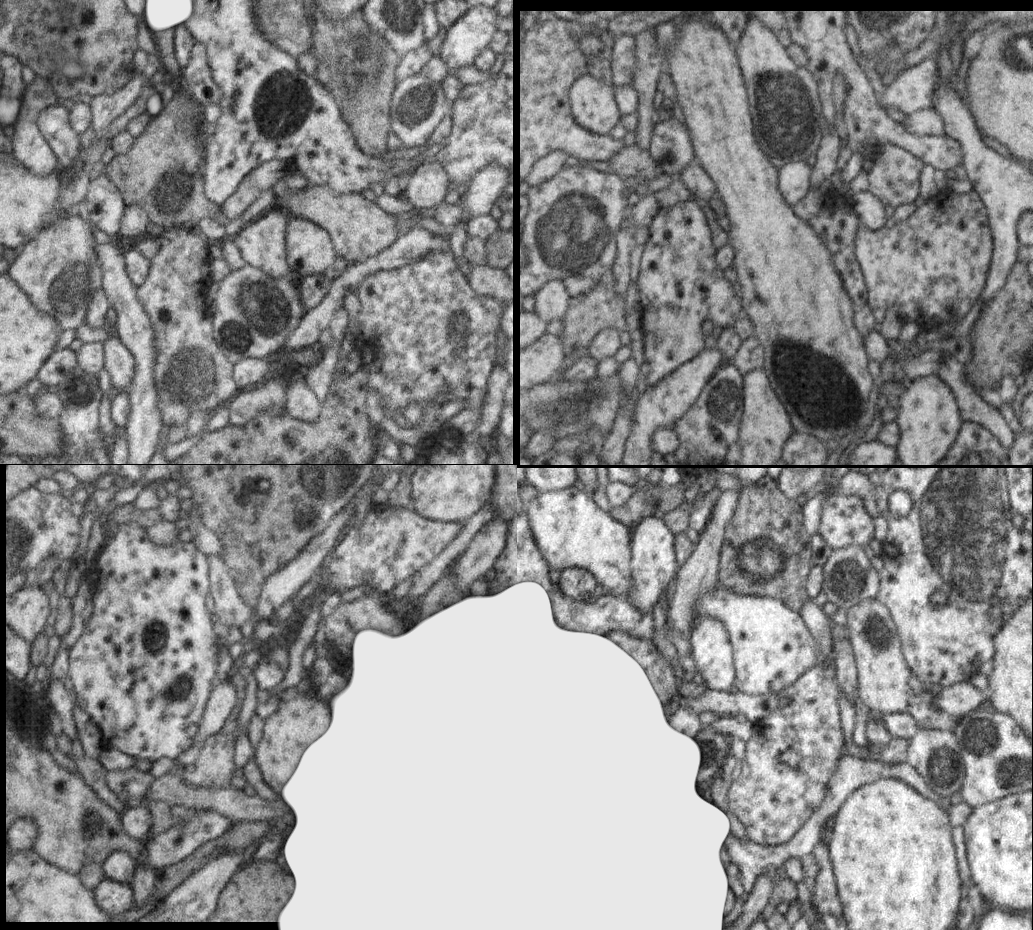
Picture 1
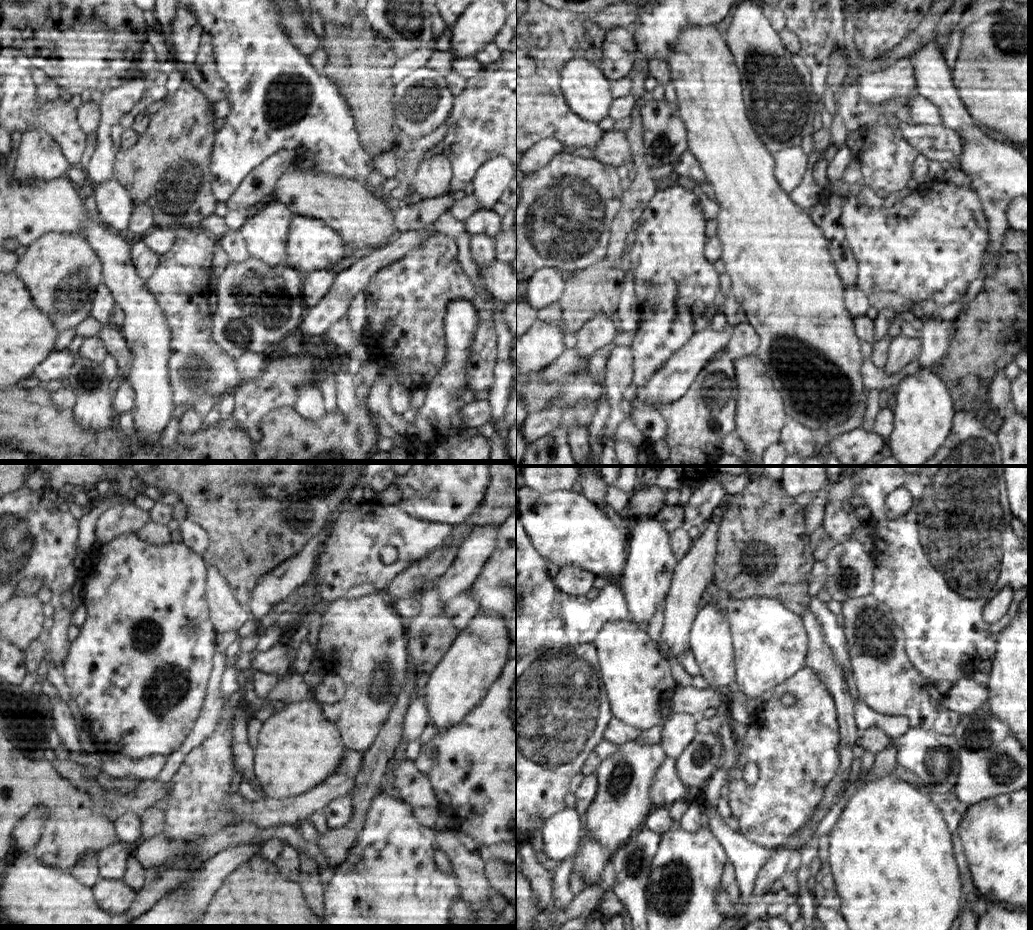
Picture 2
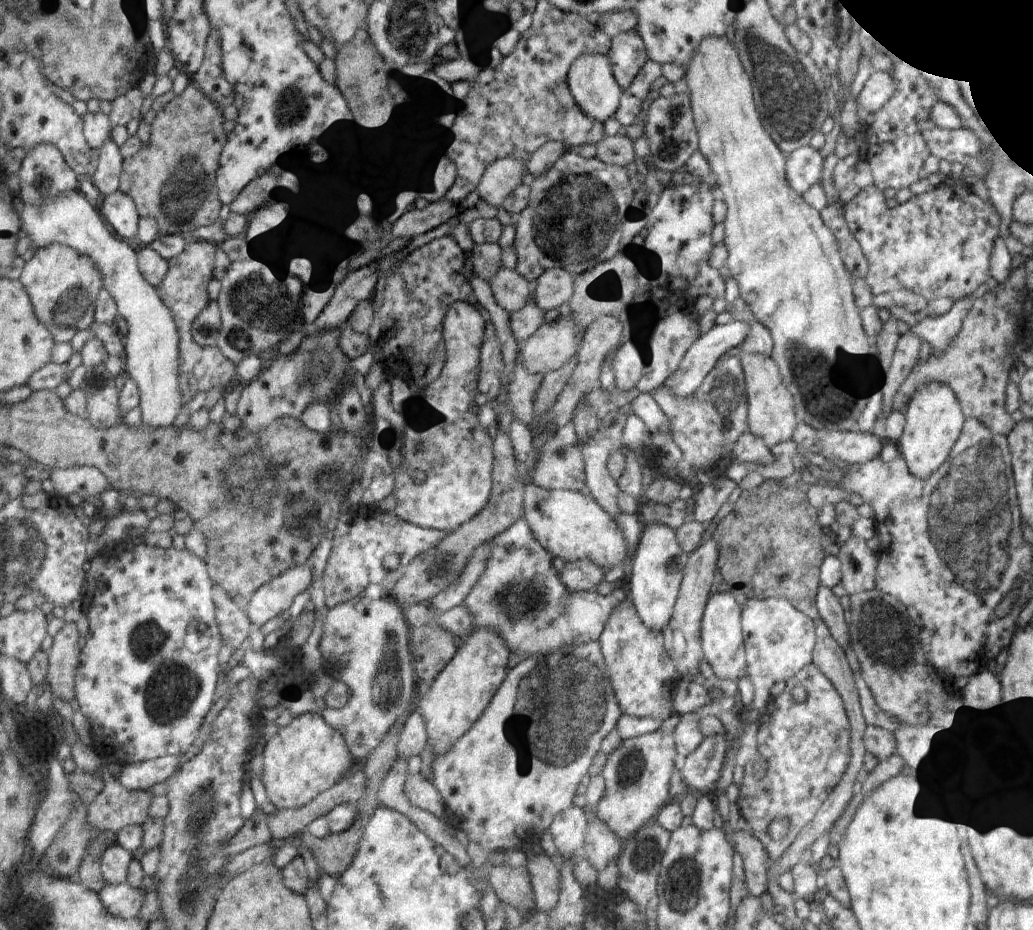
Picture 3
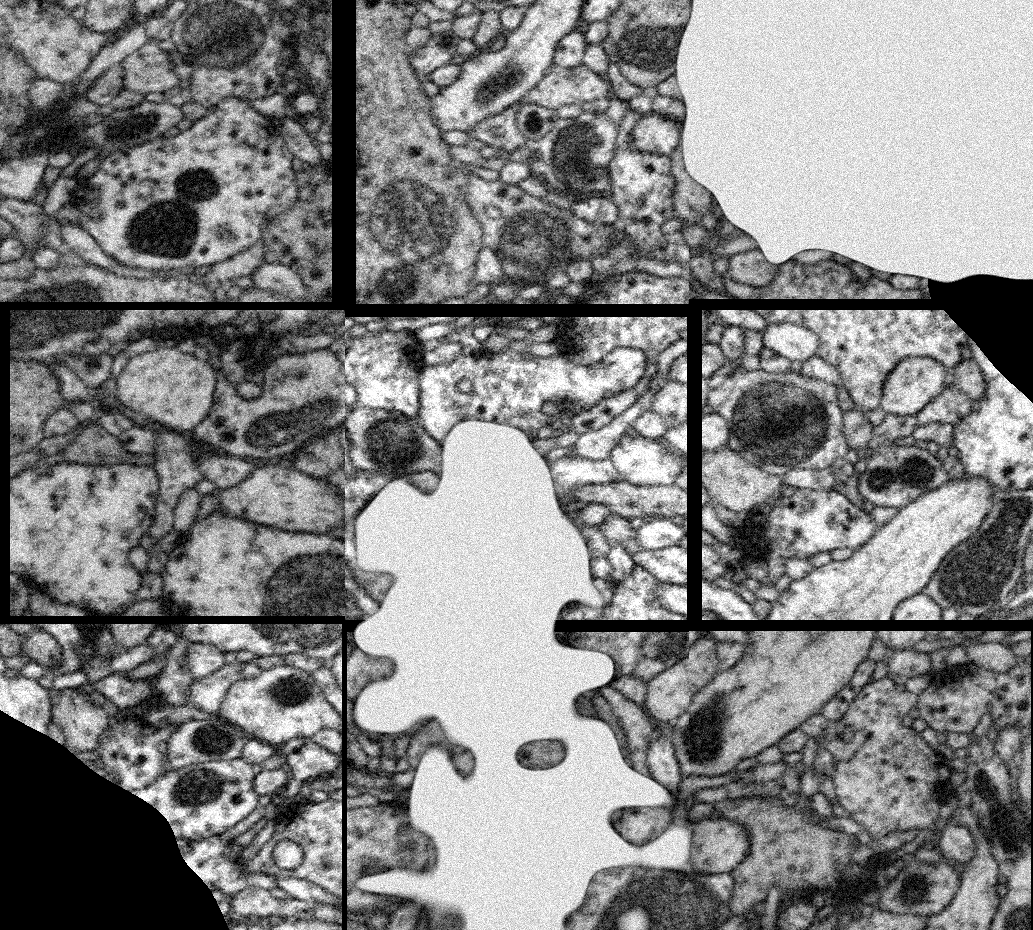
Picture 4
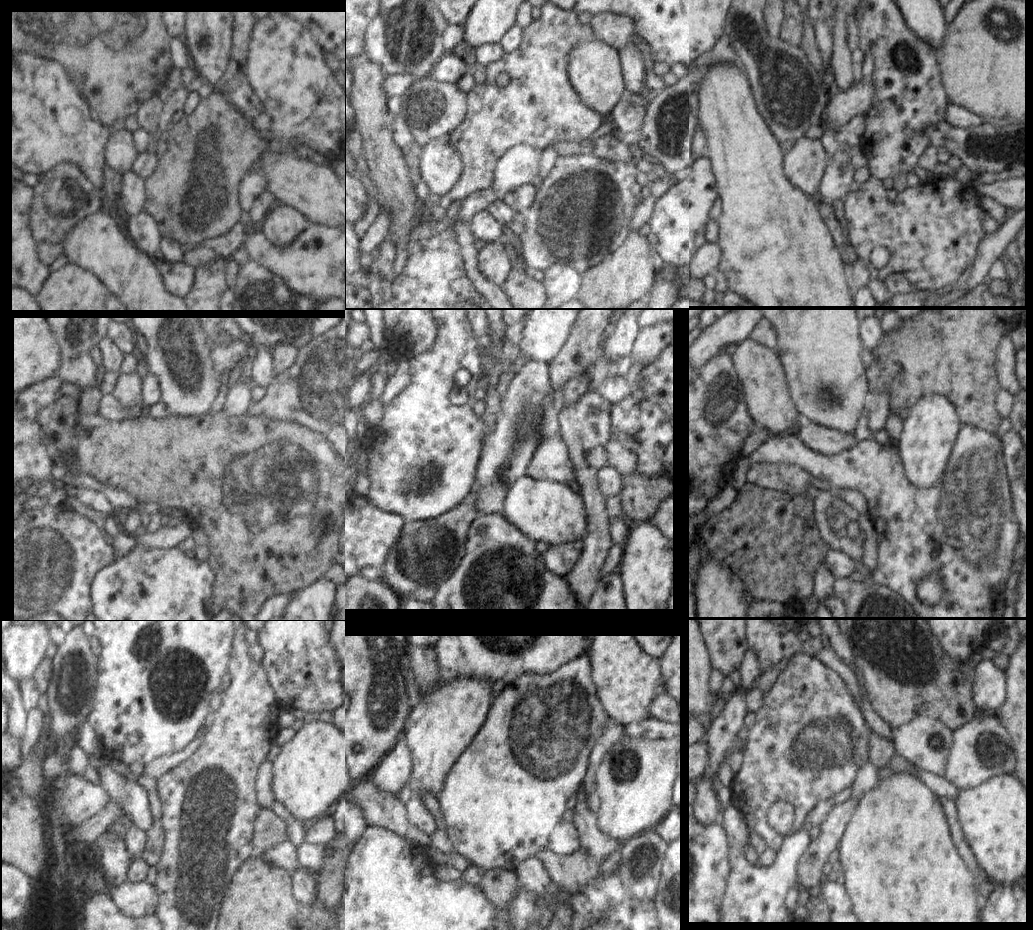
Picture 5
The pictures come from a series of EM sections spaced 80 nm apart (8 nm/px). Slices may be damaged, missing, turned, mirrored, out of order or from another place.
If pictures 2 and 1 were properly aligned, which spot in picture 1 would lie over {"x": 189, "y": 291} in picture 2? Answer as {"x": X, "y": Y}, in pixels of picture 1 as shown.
{"x": 186, "y": 295}

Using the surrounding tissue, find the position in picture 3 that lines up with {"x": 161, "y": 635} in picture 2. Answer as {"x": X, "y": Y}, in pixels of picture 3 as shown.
{"x": 163, "y": 642}

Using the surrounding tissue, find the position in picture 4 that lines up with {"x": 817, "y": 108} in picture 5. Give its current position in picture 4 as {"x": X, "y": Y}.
{"x": 974, "y": 610}

